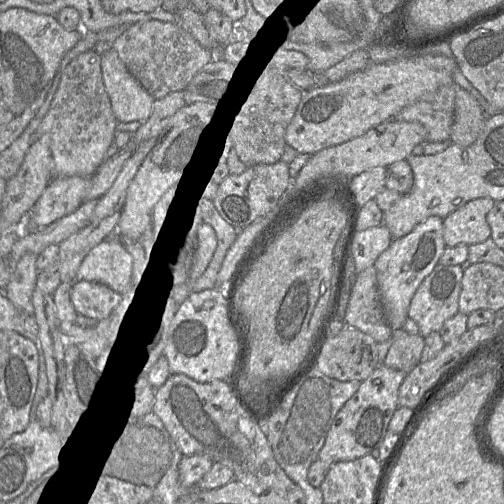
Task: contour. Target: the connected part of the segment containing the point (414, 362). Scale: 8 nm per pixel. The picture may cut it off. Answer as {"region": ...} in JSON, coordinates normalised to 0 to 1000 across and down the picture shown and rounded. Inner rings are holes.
{"region":[[[792,653],[780,657],[776,671],[778,685],[760,724],[812,740],[833,720],[843,669],[833,663],[813,665],[802,655]]]}

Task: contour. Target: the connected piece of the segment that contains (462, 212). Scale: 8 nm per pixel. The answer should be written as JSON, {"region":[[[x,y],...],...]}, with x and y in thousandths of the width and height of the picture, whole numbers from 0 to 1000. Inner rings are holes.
{"region":[[[948,393],[891,425],[879,437],[879,472],[887,490],[938,486],[974,470],[974,454],[964,437],[982,399]]]}

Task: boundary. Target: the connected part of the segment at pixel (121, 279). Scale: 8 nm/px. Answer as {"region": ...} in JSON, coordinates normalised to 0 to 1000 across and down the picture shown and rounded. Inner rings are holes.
{"region":[[[228,460],[177,496],[153,534],[151,554],[196,560],[236,577],[258,563],[260,528],[262,512]]]}

